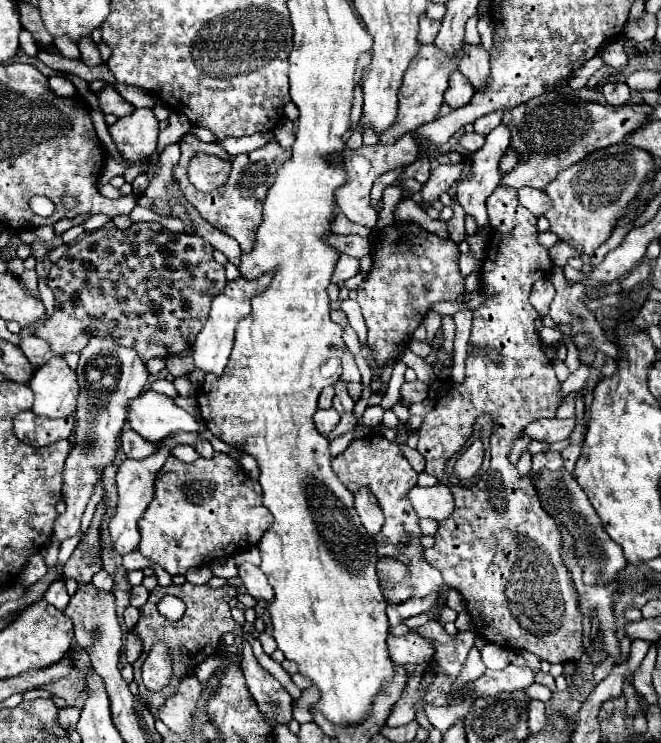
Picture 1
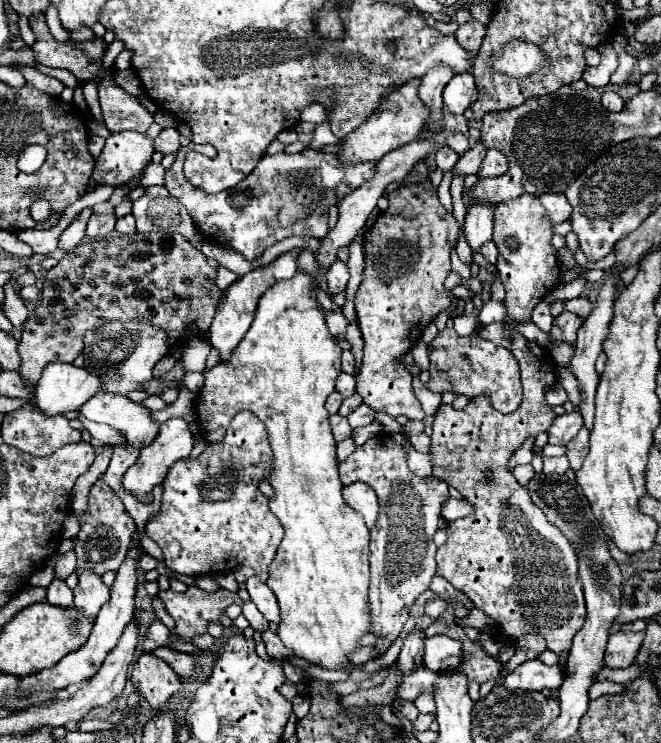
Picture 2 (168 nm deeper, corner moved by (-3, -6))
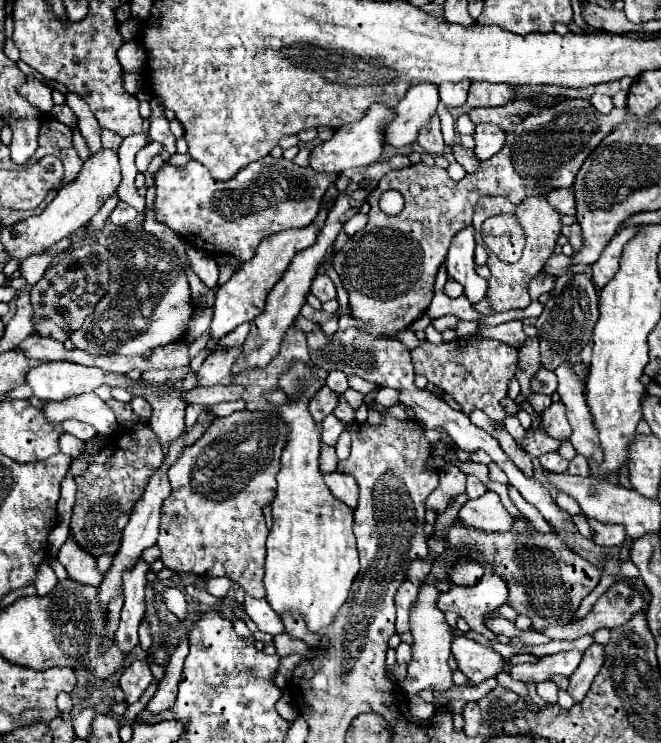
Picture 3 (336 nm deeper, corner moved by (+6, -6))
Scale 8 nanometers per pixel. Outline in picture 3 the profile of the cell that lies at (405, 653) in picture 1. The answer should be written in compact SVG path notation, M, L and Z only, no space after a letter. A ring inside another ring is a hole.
M464 636L454 638L452 650L458 670L474 684L492 678L502 670L502 656L498 652Z

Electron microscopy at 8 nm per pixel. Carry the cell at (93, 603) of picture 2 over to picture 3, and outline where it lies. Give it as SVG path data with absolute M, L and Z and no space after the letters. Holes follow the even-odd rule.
M68 538L60 552L58 552L58 560L64 564L70 580L86 584L86 586L100 586L102 582L102 574L96 570L96 560L90 558L90 554L84 554L82 550L78 550L74 538Z

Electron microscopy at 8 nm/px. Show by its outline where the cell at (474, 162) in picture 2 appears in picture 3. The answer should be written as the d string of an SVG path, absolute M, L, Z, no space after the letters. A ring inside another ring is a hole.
M478 124L474 132L474 154L480 154L480 160L492 158L502 146L504 146L504 134L498 130L498 126L488 126L488 124Z

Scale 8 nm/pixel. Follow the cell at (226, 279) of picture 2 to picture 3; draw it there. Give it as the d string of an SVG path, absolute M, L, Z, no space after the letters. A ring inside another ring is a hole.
M186 244L186 254L192 262L192 268L194 272L198 274L198 278L202 280L204 286L208 288L216 288L218 286L218 266L214 262L214 258L190 244Z

